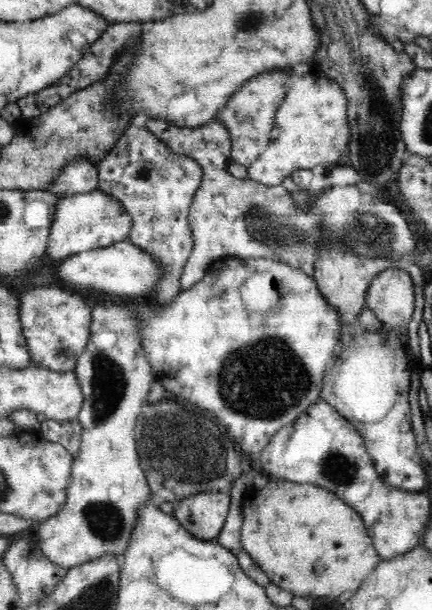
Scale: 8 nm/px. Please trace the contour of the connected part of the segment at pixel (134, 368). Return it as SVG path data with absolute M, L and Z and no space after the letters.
M96 303L91 312L91 337L74 369L85 398L76 418L82 425L80 450L74 457L66 502L55 515L34 527L34 538L40 543L42 552L66 570L103 554L115 554L123 559L138 511L152 495L139 462L134 431L155 379L143 350L141 328L134 317L135 312L134 307L128 307L126 303Z

